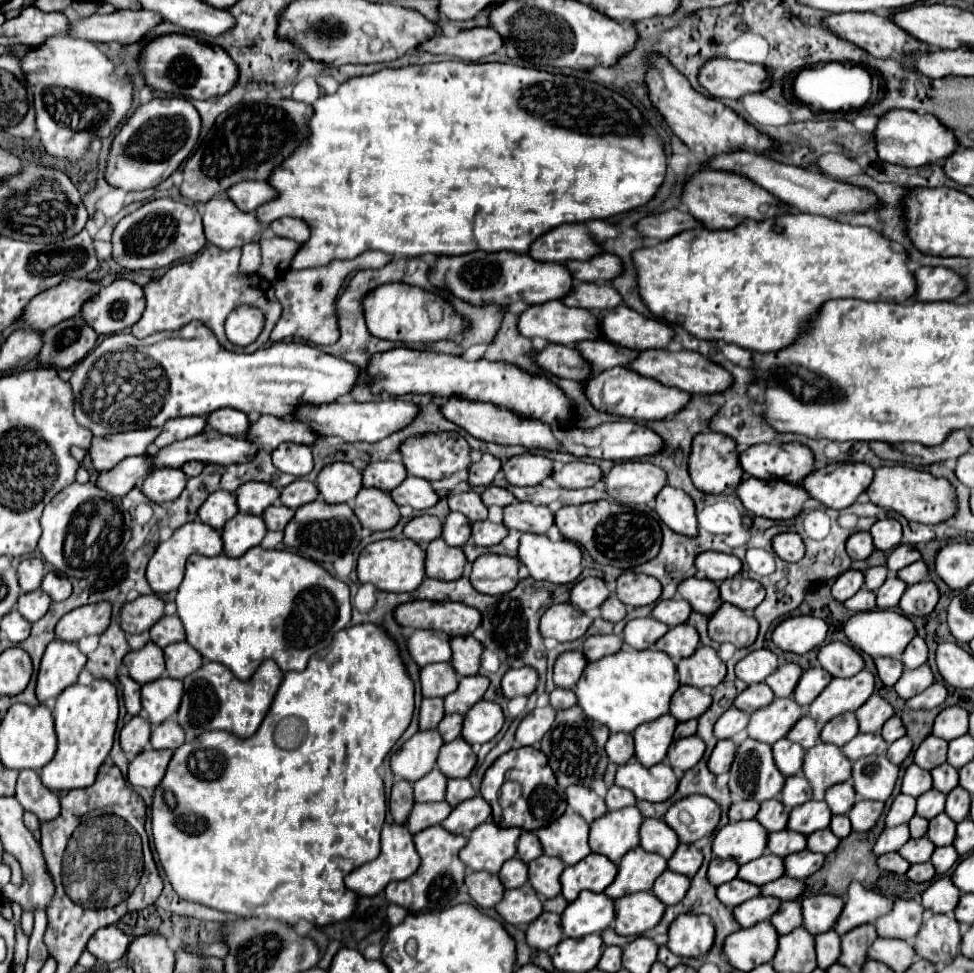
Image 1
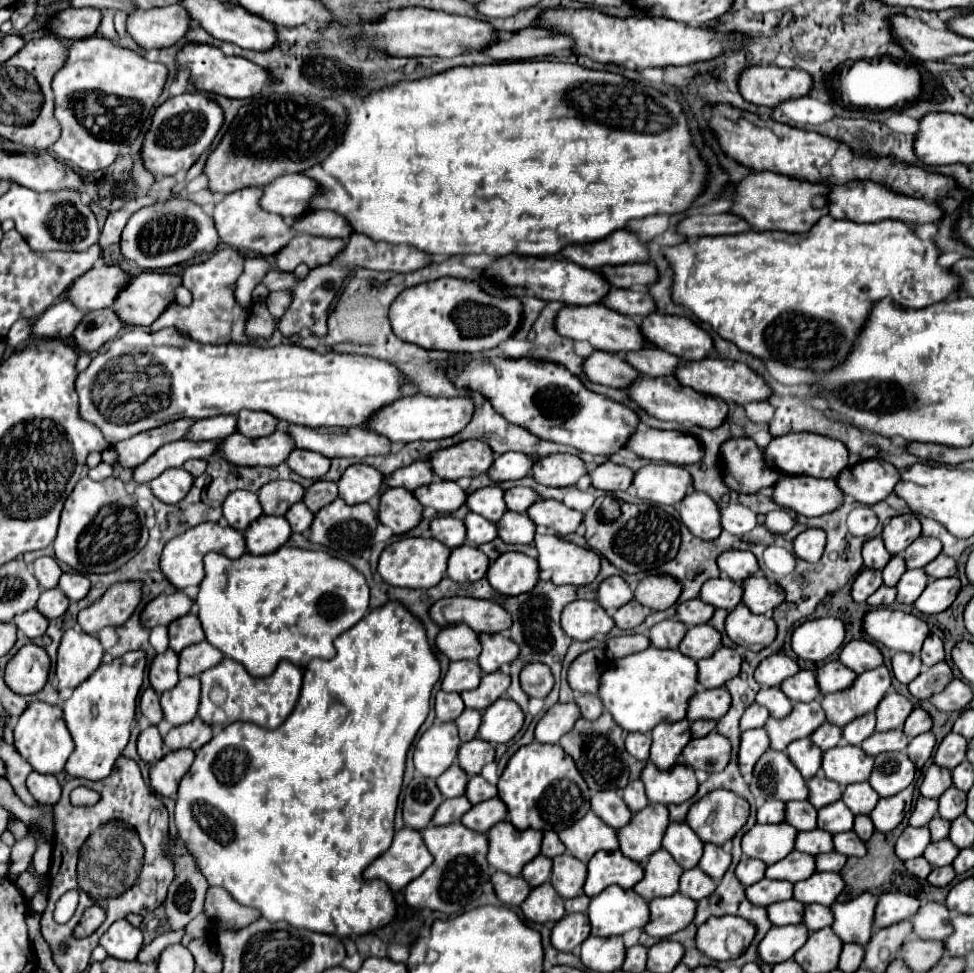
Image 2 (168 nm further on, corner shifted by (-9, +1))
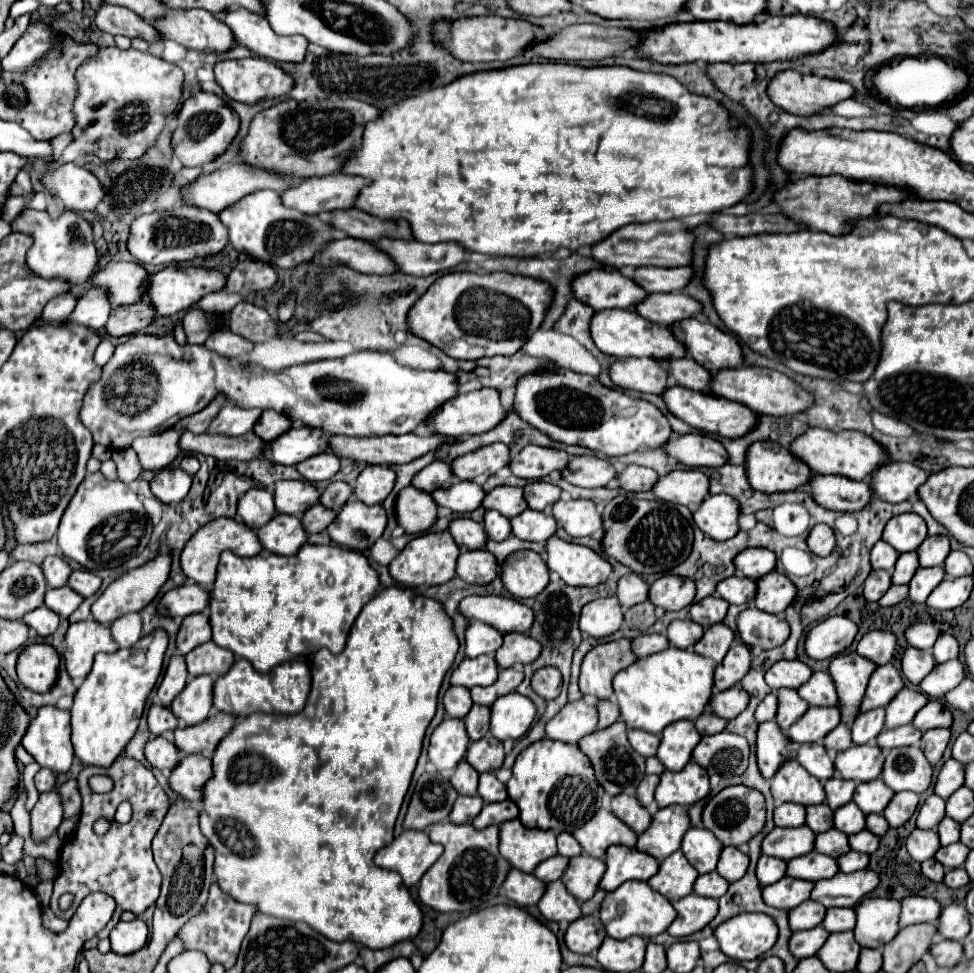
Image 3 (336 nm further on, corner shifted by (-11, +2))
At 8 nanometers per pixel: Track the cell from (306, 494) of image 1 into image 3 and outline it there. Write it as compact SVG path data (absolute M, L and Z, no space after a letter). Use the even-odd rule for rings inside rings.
M331 482L323 490L323 494L319 498L319 504L323 504L329 510L339 510L351 498L351 492L353 490L351 490L351 486L347 482Z

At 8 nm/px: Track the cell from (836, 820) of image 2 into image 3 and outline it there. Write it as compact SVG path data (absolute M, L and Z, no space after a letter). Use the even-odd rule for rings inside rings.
M847 802L845 806L841 806L833 812L833 824L837 830L841 830L845 834L857 834L859 830L865 828L865 816L863 816L863 812L859 812L857 804Z

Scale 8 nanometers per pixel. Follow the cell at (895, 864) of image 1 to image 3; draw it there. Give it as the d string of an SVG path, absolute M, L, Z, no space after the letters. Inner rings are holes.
M929 858L929 860L921 862L921 872L923 872L929 880L933 880L933 882L941 882L943 876L945 876L945 868L943 868L935 858Z

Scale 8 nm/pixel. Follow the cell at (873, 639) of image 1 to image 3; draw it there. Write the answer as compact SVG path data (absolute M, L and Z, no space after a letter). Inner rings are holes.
M915 622L905 628L905 640L909 646L919 648L919 650L929 650L939 636L939 630L933 624L925 622Z

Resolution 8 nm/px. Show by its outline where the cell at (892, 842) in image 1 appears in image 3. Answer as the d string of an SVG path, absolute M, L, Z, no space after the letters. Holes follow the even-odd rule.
M915 828L907 838L907 852L915 862L923 862L935 856L939 850L939 836L937 830L919 830Z

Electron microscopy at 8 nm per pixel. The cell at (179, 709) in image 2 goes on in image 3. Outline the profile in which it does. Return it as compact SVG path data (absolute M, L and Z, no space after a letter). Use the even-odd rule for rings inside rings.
M197 676L187 686L183 692L171 702L171 712L185 722L187 726L199 724L203 718L209 716L211 712L211 688L213 688L213 678L211 676Z

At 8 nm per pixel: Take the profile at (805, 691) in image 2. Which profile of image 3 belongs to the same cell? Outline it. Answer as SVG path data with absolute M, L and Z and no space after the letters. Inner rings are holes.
M813 672L807 684L801 684L797 692L811 706L835 706L837 702L837 692L827 672Z

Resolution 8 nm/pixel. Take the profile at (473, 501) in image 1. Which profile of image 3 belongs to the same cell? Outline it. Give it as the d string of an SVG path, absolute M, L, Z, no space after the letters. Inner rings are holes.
M497 486L491 492L485 494L483 498L483 508L493 508L497 512L501 512L507 518L513 518L517 514L521 514L527 504L523 500L523 490L521 488L513 488L513 486Z

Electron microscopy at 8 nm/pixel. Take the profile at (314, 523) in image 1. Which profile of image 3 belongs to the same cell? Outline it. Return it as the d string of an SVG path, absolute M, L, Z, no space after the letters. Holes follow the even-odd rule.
M349 500L327 526L327 532L339 546L355 552L367 552L375 540L381 538L385 526L387 516L381 504L367 506L357 500Z

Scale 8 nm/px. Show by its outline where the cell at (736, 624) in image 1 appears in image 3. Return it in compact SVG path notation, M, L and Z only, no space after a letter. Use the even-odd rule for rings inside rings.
M747 608L739 614L737 630L747 646L761 644L763 650L777 648L789 638L789 624L781 616L757 608Z

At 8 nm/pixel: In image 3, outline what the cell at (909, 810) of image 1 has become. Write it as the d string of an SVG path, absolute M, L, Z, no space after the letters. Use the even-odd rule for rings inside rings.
M931 794L923 802L923 806L921 806L919 814L917 814L917 828L923 828L923 830L937 828L937 824L941 822L943 816L945 816L945 800Z

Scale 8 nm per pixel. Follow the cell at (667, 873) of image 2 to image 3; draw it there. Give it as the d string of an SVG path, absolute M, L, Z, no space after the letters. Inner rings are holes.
M677 850L661 862L659 872L653 878L649 878L647 884L655 892L663 894L667 900L675 902L675 900L691 894L693 882L697 876L699 876L699 872L695 872L695 868L691 868L687 858Z

